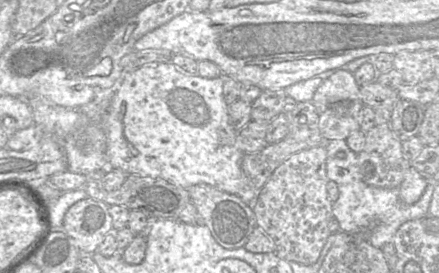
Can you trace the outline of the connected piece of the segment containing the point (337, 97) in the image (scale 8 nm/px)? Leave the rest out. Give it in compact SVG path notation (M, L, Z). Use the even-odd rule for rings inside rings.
M341 68L324 79L314 93L312 104L319 114L330 105L339 101L360 99L360 86L357 84L354 72Z

